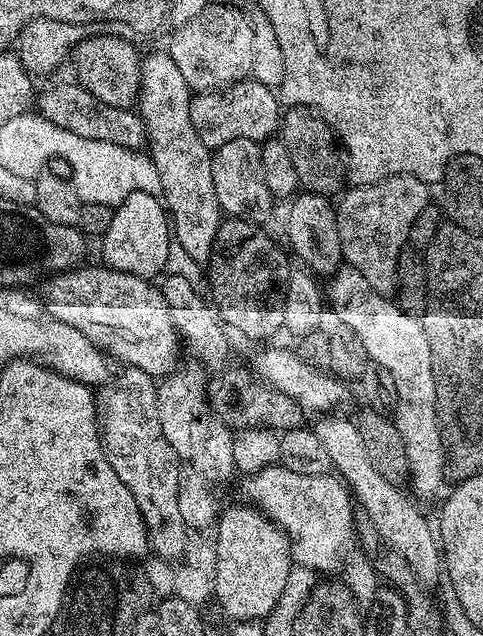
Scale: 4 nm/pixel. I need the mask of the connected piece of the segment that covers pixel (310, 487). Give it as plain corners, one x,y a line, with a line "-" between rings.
278,463
261,472
255,472
252,476
244,476
241,481
240,492
245,496
241,497
251,507
259,508
268,519
273,520
284,531
284,535
288,537
288,547
292,550
293,561
299,567
310,568
317,574
339,573
343,569
356,540
356,512
350,489
339,475
294,474
294,470

